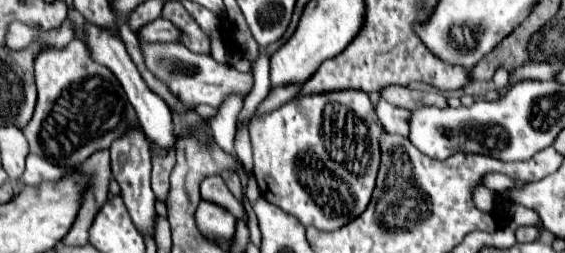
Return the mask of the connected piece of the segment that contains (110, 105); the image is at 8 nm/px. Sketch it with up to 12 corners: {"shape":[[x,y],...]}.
{"shape":[[79,37],[37,55],[29,153],[75,167],[141,123]]}

